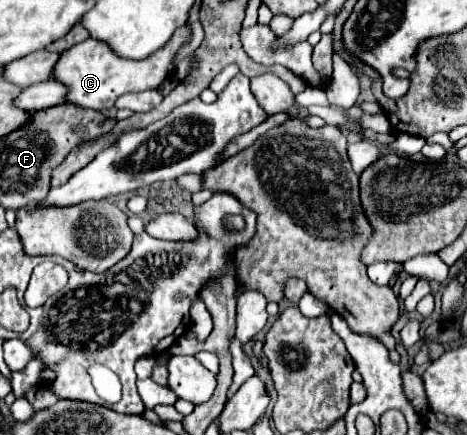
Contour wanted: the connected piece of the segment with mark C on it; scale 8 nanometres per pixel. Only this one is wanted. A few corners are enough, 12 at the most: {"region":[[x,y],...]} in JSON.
{"region":[[181,26],[151,58],[119,58],[89,38],[61,54],[55,78],[67,102],[109,110],[125,92],[173,76]]}

